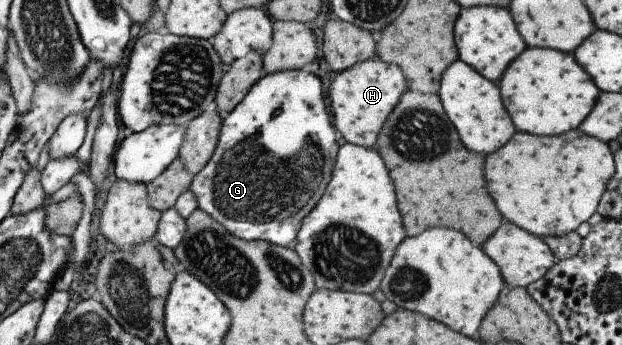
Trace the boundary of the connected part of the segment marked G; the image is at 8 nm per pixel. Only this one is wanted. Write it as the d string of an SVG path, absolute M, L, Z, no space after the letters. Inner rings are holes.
M298 69L275 72L263 76L256 84L248 89L248 93L244 95L244 99L236 105L236 108L232 109L232 112L229 112L222 119L220 135L218 135L218 141L212 157L208 159L208 163L204 165L204 168L200 169L200 172L193 176L189 185L189 191L196 199L197 209L200 209L202 213L206 213L208 217L212 217L213 221L222 225L224 230L230 233L232 237L236 237L236 239L244 241L268 241L268 245L292 248L296 241L296 233L298 233L300 221L303 221L304 217L316 206L320 197L324 195L326 185L328 185L330 175L332 175L332 167L334 167L339 147L338 143L336 143L337 130L330 123L330 119L332 119L332 115L328 111L328 103L324 101L321 81L313 73Z

